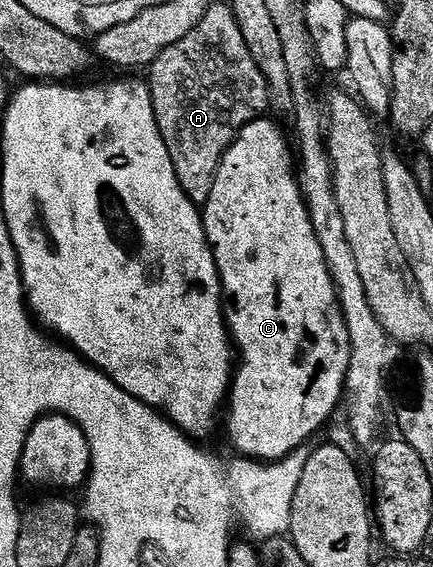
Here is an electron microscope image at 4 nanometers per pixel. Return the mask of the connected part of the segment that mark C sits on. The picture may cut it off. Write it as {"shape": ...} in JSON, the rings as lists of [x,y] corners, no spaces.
{"shape":[[[263,117],[260,119],[253,119],[245,129],[241,131],[234,139],[234,143],[229,149],[222,155],[220,161],[220,169],[216,173],[216,185],[212,185],[212,197],[208,197],[208,201],[204,205],[202,211],[202,223],[206,226],[206,239],[210,243],[210,248],[214,254],[214,260],[216,261],[216,269],[220,273],[220,281],[222,282],[222,297],[224,300],[224,310],[226,312],[226,325],[230,329],[230,337],[233,346],[236,348],[237,354],[240,358],[236,363],[236,374],[233,376],[230,384],[230,393],[228,396],[228,415],[230,411],[230,443],[239,451],[239,456],[249,457],[255,461],[273,461],[275,459],[282,459],[286,455],[291,455],[296,450],[299,450],[306,442],[329,421],[334,415],[334,410],[340,407],[340,404],[344,399],[344,392],[346,389],[346,374],[348,373],[348,365],[350,364],[350,338],[348,337],[348,329],[346,328],[346,322],[342,316],[342,310],[338,304],[338,291],[334,287],[332,281],[332,273],[328,273],[328,265],[324,261],[324,249],[320,247],[320,241],[316,239],[316,233],[312,229],[312,221],[310,220],[310,214],[306,208],[306,196],[302,192],[302,186],[300,184],[299,176],[296,174],[296,159],[292,154],[292,143],[286,140],[286,135],[273,123],[275,120],[270,117]]]}

